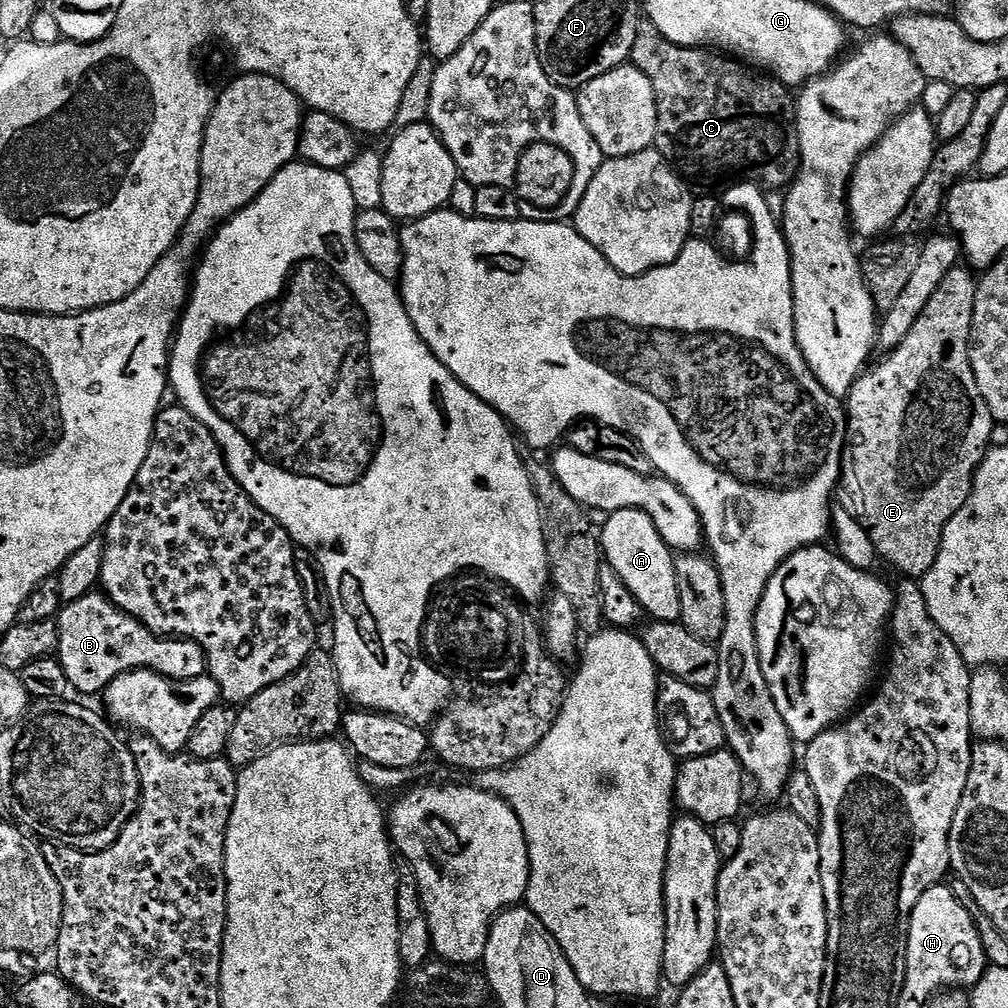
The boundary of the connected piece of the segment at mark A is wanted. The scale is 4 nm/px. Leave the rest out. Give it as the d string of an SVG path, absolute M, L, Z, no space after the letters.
M623 508L607 517L604 529L599 529L603 559L615 570L618 578L634 594L637 602L653 621L679 621L680 595L676 581L676 562L673 549L660 537L660 531L645 512Z

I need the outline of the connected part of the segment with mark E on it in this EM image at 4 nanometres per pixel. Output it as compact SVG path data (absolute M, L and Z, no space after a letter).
M957 266L942 278L938 290L930 298L926 310L918 318L918 322L910 330L910 334L899 346L891 349L889 358L885 364L880 364L872 373L861 375L856 383L852 385L850 401L846 408L848 417L848 426L850 429L850 444L854 452L850 454L850 460L856 465L852 468L852 473L847 473L846 484L848 480L848 500L851 511L862 521L864 529L870 534L870 538L876 547L876 555L881 561L889 560L898 571L904 572L905 577L920 578L925 572L931 570L936 561L936 556L940 553L940 540L944 536L944 527L950 522L950 518L959 510L968 500L972 493L972 482L976 479L976 469L980 466L980 461L984 459L989 451L992 440L992 428L994 429L994 417L991 408L982 398L978 390L978 382L972 373L972 362L968 358L968 349L970 347L970 337L972 334L972 311L976 301L976 286L978 280L974 275L964 269L964 266Z

